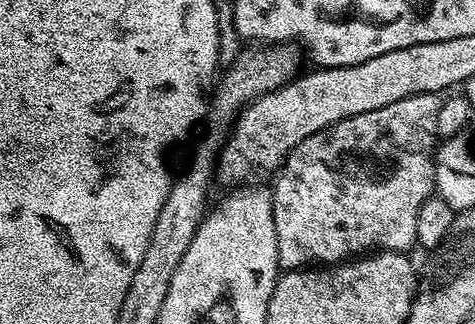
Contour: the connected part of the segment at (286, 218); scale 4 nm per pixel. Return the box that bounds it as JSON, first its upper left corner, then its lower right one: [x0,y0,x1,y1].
[271,94,440,270]

